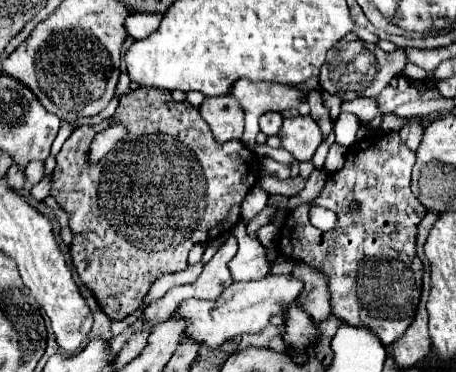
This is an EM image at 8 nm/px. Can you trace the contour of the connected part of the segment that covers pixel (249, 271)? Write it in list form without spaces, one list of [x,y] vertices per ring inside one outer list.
[[[239,222],[235,230],[231,232],[237,242],[239,250],[235,258],[229,262],[229,270],[233,276],[233,282],[247,282],[247,280],[261,280],[267,276],[271,262],[265,256],[265,248],[261,246],[259,240],[251,240],[245,232],[245,224]]]

